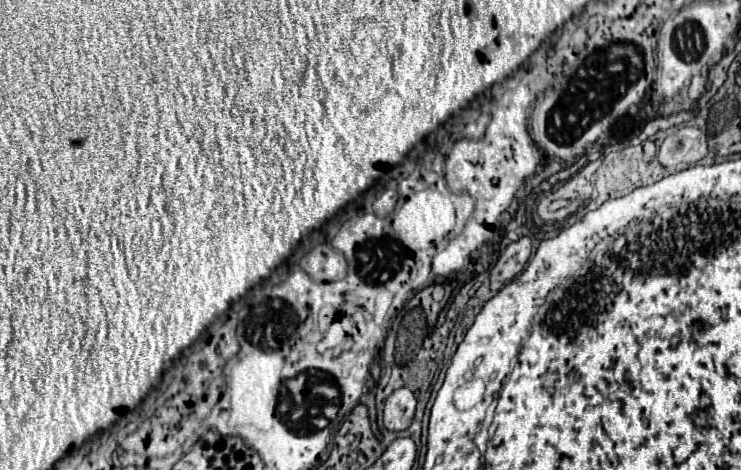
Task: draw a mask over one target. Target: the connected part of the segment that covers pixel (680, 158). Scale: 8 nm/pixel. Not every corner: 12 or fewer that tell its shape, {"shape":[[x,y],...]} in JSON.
{"shape":[[682,127],[658,149],[664,167],[694,165],[708,153],[698,127]]}

